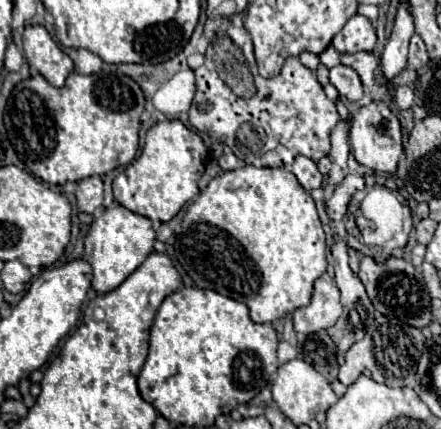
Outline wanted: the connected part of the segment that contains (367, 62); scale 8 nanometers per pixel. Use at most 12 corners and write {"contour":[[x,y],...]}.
{"contour":[[374,52],[344,54],[342,64],[354,68],[366,88],[376,82]]}

